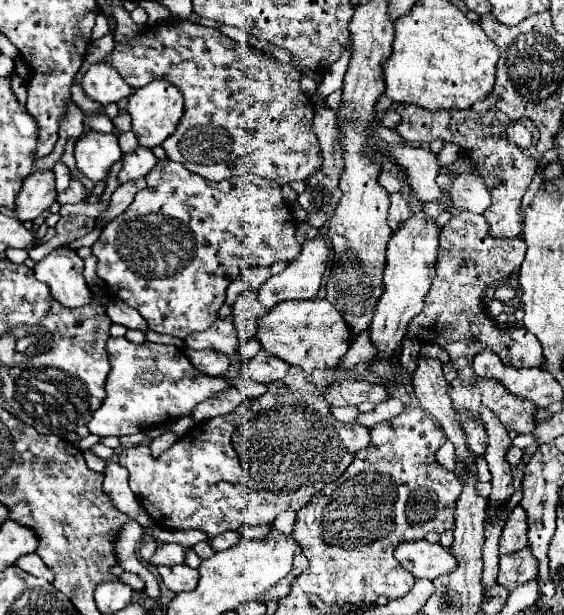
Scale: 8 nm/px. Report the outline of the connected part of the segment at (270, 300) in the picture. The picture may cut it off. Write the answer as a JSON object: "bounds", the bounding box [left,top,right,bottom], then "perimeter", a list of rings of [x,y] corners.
{"bounds":[259,236,329,308],"perimeter":[[[315,236],[311,240],[307,240],[303,244],[303,250],[297,258],[297,262],[291,262],[281,274],[277,276],[271,276],[261,288],[259,288],[259,302],[265,306],[265,308],[271,308],[279,302],[285,302],[285,300],[311,300],[319,294],[319,288],[321,288],[321,278],[325,274],[325,268],[327,268],[327,256],[329,256],[329,242],[323,238],[323,236]]]}

